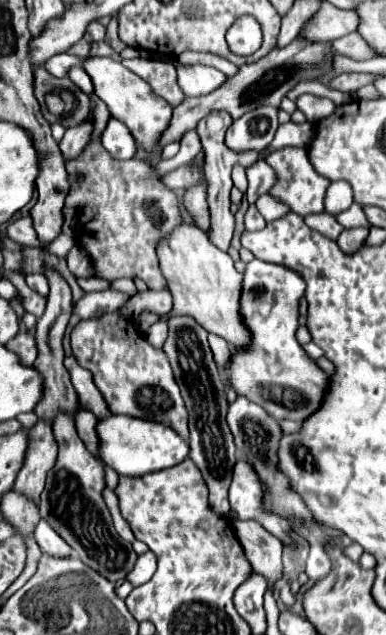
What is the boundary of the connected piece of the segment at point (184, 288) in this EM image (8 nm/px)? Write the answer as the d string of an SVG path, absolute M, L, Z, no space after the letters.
M181 223L157 243L157 257L167 279L167 287L173 295L173 311L161 316L168 320L173 316L191 315L207 331L223 337L231 349L245 347L249 341L249 331L239 315L241 297L241 273L233 267L233 259L227 251L219 251L209 235L191 223Z

